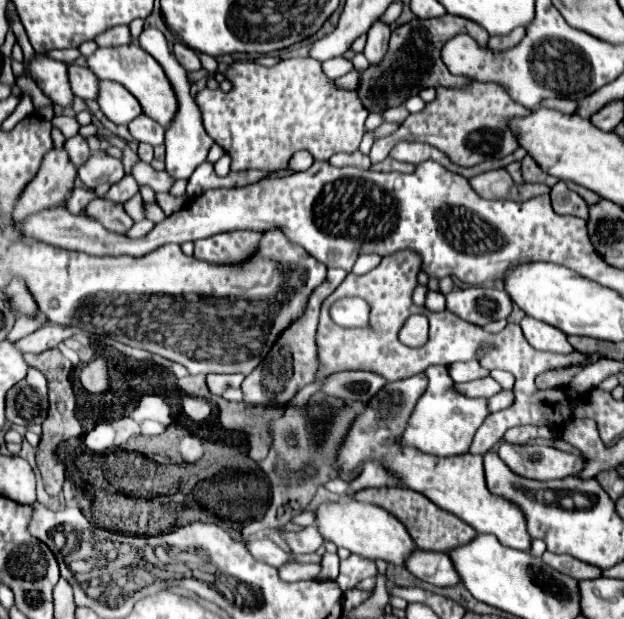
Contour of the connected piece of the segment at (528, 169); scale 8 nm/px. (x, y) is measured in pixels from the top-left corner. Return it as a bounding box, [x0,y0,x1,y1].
[522,156,558,188]

